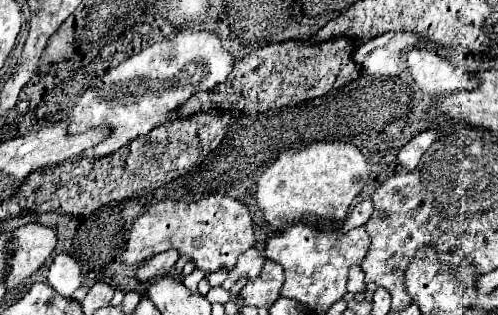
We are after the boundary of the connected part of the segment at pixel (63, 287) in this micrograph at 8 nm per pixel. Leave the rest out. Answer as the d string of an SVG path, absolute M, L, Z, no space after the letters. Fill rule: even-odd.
M57 254L47 270L47 284L61 296L71 294L81 286L81 266L69 254Z

